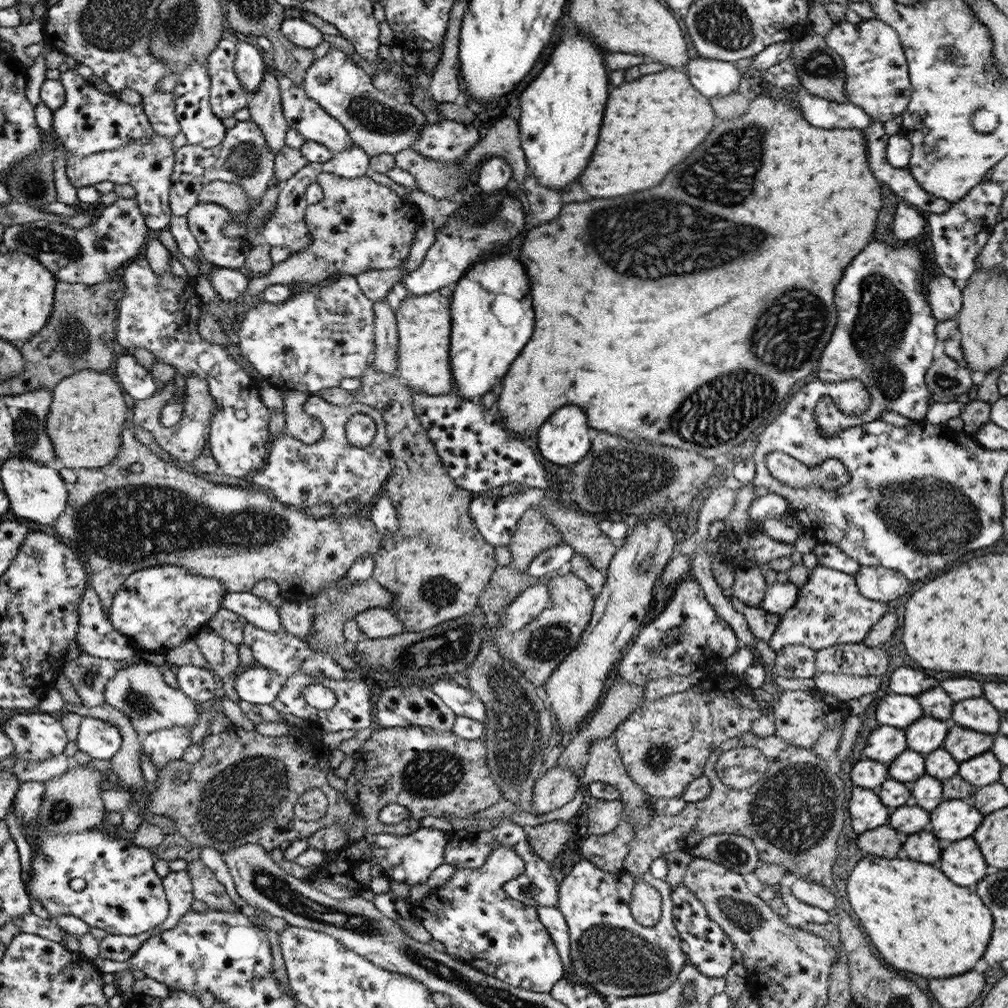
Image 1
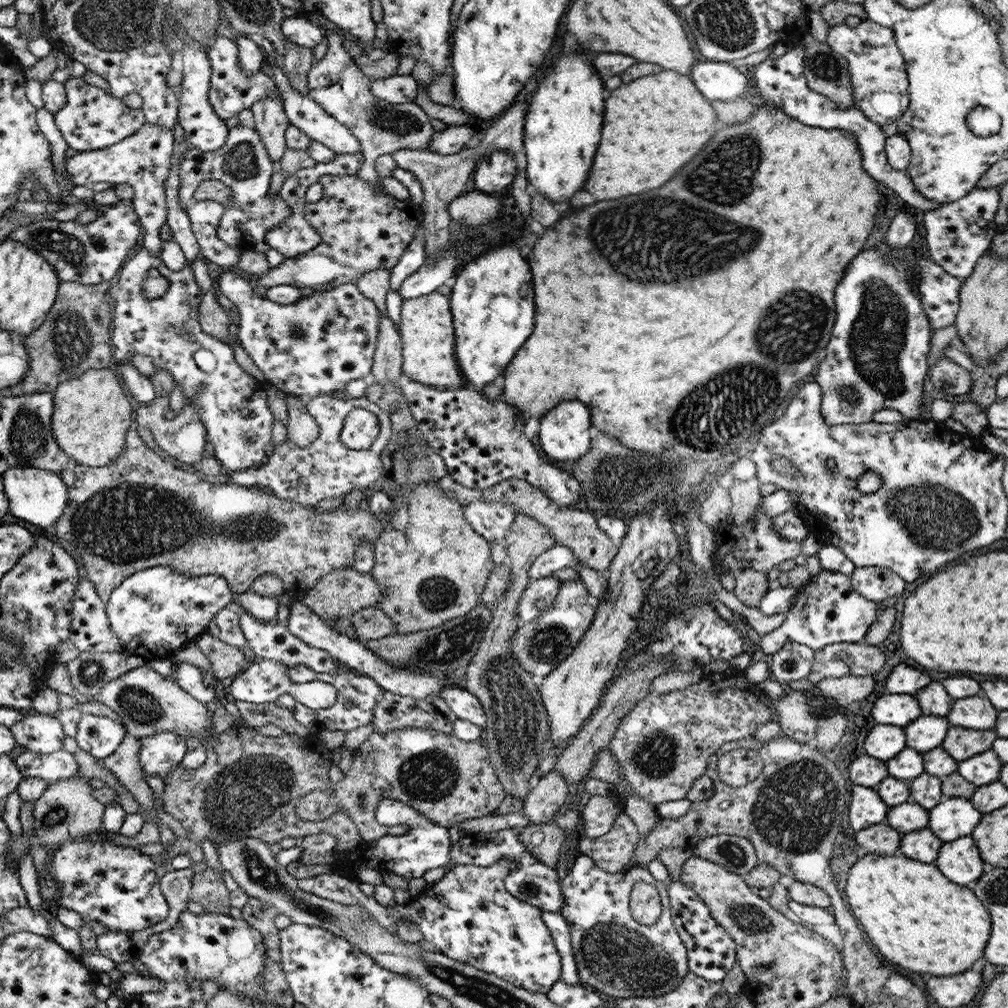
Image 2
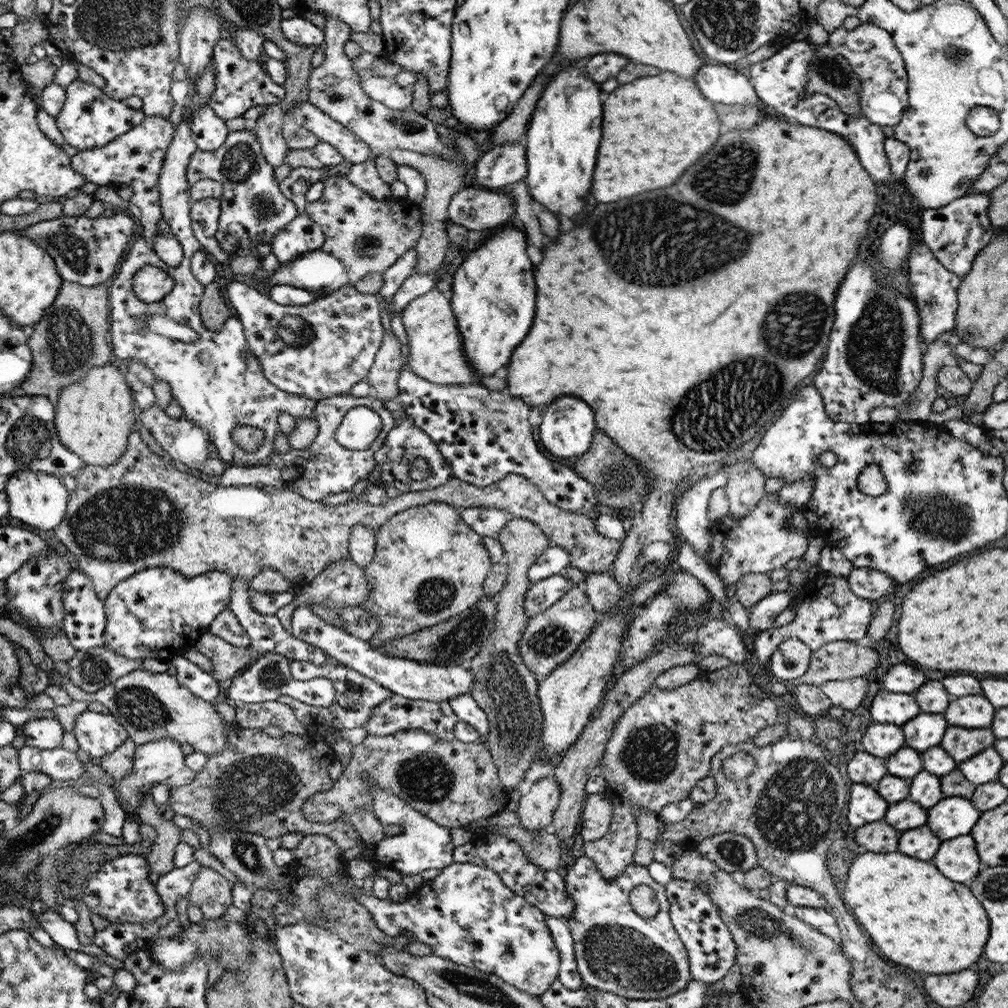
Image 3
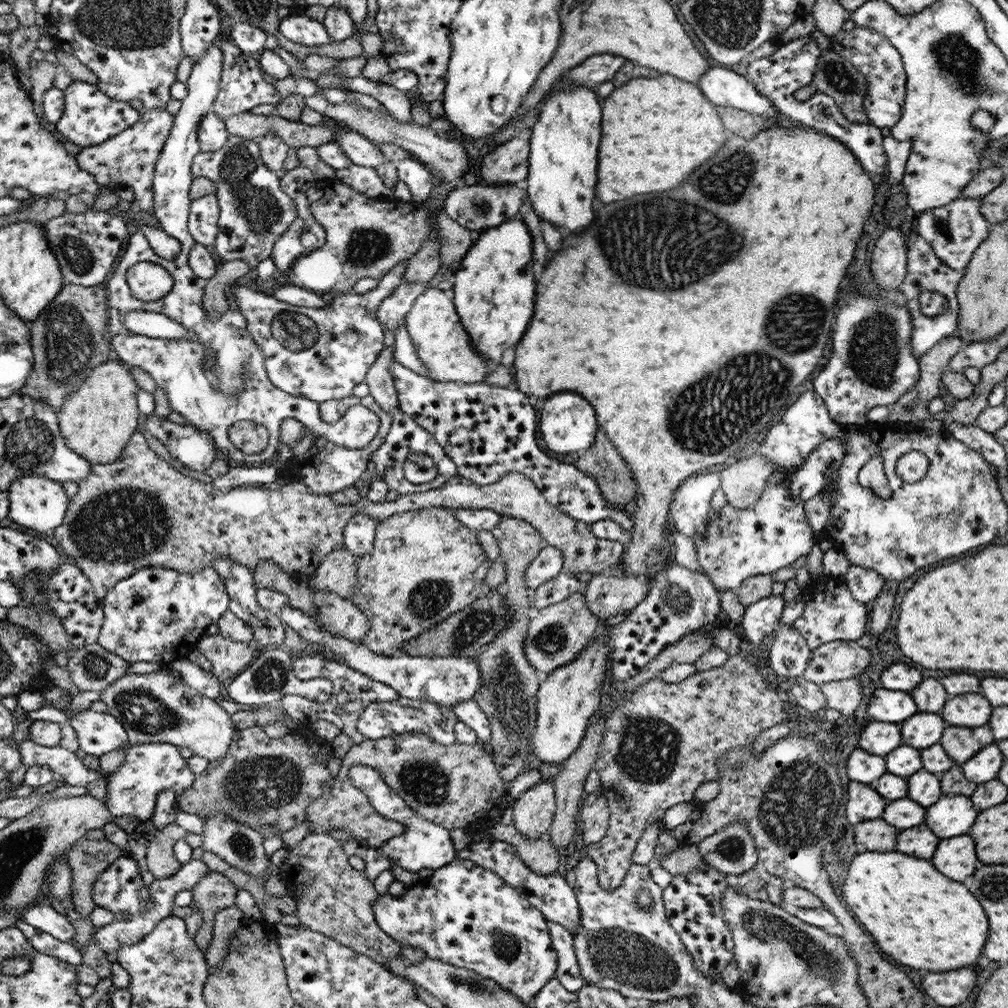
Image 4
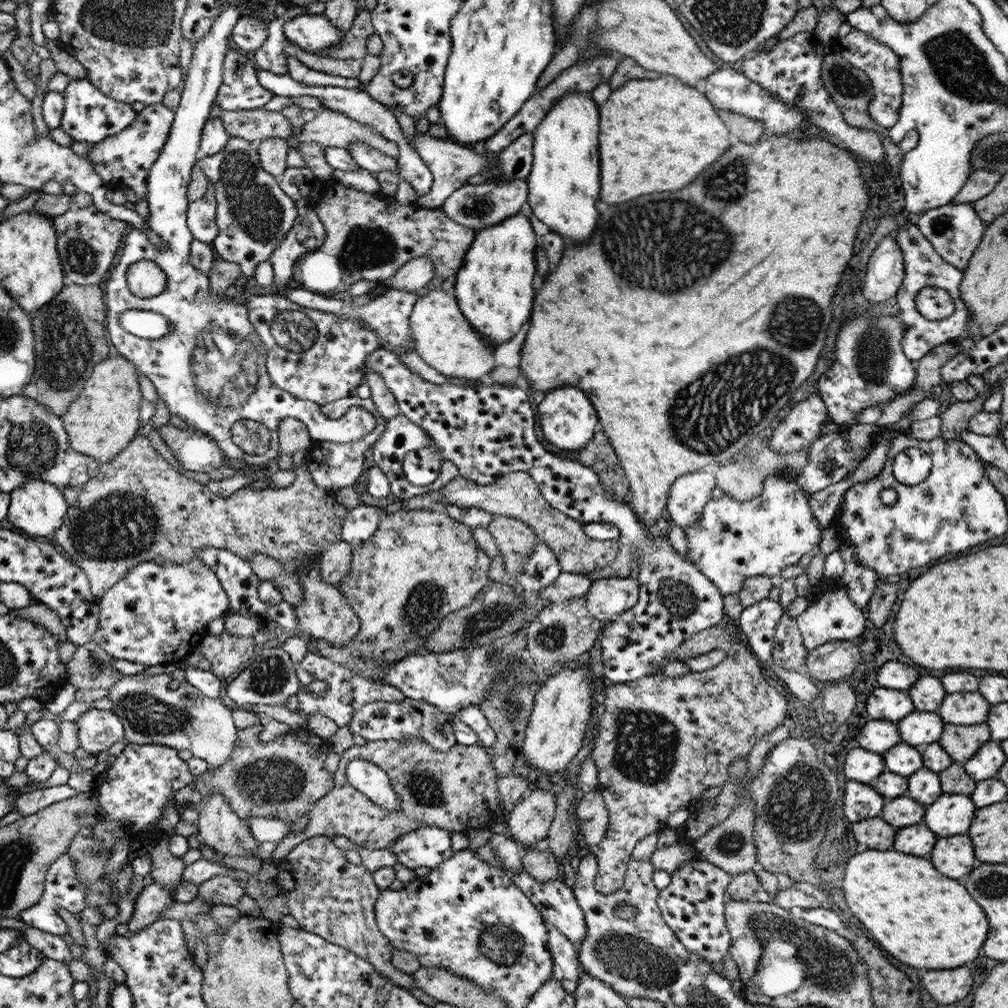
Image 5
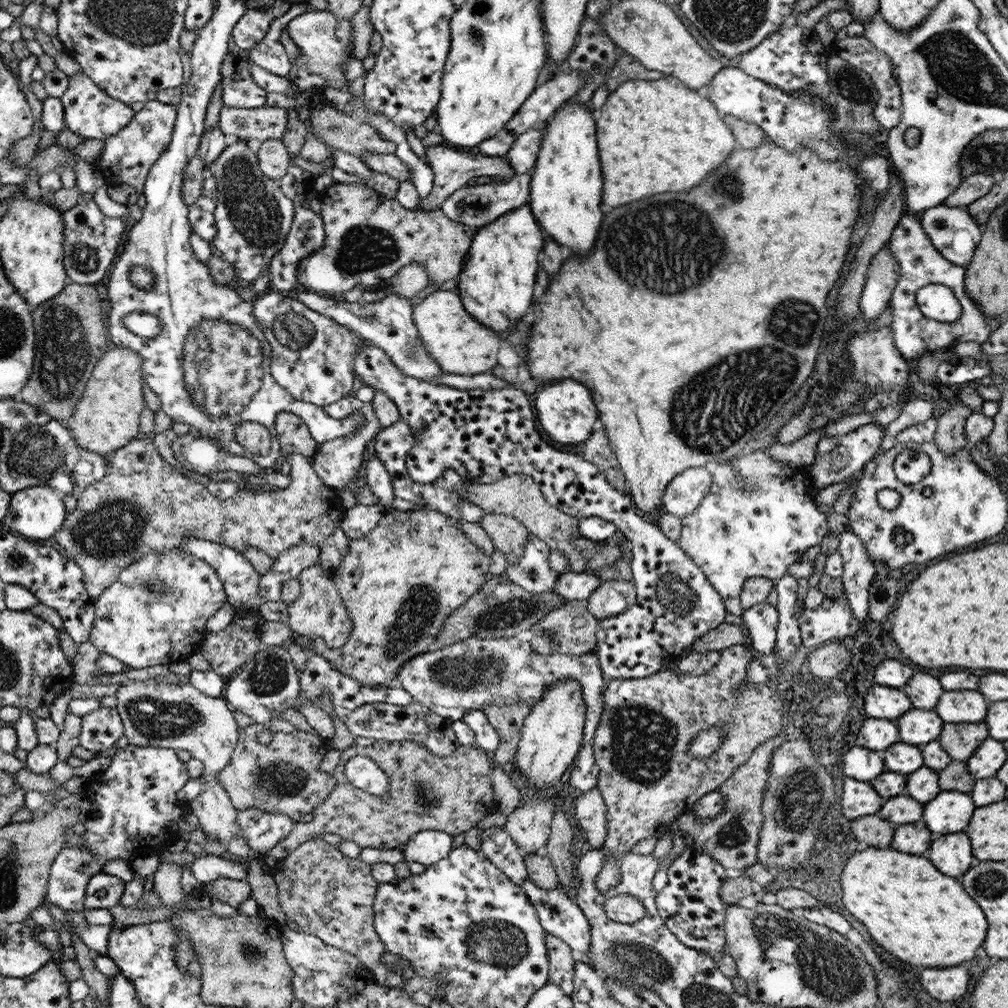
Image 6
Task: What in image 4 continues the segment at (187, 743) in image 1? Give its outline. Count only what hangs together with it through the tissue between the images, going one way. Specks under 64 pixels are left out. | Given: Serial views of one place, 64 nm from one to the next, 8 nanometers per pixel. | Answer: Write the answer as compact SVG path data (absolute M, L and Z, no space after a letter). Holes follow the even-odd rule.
M168 742L135 744L126 749L122 765L106 778L106 795L103 804L115 819L125 823L146 823L151 821L156 808L158 793L162 790L174 793L193 787L195 773L179 752L179 747Z

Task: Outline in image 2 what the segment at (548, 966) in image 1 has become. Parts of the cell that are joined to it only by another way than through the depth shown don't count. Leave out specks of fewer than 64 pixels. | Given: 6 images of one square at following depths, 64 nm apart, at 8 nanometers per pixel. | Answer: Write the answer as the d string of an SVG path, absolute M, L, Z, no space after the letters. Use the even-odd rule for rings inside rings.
M500 859L490 866L450 865L448 872L440 880L427 886L426 890L422 891L420 898L416 897L406 905L398 905L393 908L385 908L374 897L367 896L360 891L357 888L358 882L356 880L346 879L336 872L298 879L297 885L305 892L336 901L342 905L362 905L388 932L396 932L396 926L400 922L410 922L422 932L424 940L433 942L440 950L439 952L448 958L495 974L498 978L530 992L546 994L556 981L561 980L561 956L555 947L548 927L543 922L543 912L536 906L512 896L507 891L505 887L506 875L510 871L514 871L516 867L518 864L514 860L508 859Z

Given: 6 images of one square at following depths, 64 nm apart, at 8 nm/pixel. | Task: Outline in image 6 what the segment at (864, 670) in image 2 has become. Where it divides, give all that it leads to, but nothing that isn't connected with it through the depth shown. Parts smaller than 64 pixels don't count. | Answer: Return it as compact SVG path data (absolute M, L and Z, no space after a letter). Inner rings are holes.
M828 642L824 646L812 649L808 657L808 670L818 679L829 682L851 662L851 652L844 643Z

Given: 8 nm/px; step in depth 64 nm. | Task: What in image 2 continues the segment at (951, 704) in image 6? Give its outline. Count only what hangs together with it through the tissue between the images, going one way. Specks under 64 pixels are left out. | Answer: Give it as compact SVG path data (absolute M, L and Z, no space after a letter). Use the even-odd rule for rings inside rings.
M978 696L960 698L952 703L947 719L951 726L987 731L996 728L998 710Z

